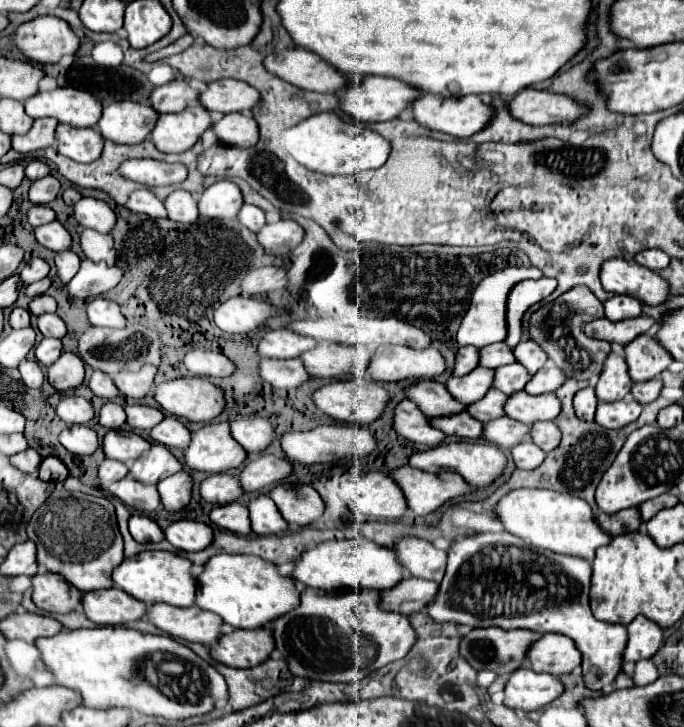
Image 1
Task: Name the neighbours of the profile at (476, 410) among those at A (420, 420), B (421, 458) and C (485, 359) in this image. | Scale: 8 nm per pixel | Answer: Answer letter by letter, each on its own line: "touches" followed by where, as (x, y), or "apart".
A: apart
B: apart
C: apart

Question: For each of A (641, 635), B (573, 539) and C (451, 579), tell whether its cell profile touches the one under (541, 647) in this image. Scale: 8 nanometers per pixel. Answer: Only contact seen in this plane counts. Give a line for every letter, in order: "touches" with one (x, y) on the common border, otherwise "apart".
A: apart
B: apart
C: touches (571, 639)

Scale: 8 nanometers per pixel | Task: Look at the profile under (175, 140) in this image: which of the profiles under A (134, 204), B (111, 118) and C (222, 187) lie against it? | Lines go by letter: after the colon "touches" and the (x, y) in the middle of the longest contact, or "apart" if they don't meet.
A: apart
B: touches (153, 126)
C: apart

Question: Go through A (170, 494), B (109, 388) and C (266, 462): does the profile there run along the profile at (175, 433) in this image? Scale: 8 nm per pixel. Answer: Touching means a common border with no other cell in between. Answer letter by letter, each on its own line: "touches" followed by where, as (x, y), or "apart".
A: apart
B: apart
C: apart

